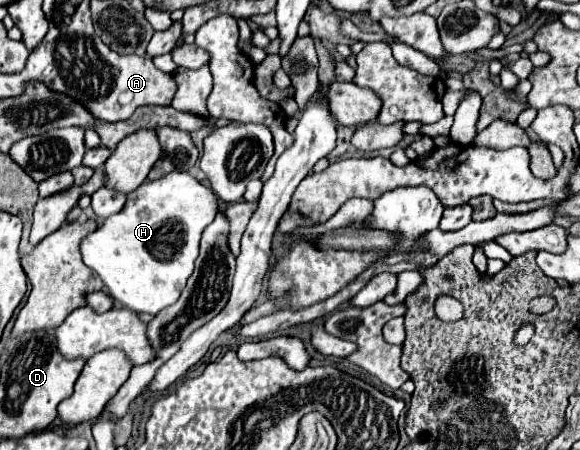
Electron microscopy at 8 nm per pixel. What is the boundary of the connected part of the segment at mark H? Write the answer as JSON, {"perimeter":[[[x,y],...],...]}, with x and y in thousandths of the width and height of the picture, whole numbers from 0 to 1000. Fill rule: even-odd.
{"perimeter":[[[300,380],[272,402],[252,402],[234,424],[221,429],[221,447],[207,473],[179,487],[162,518],[141,531],[138,540],[141,580],[179,624],[186,651],[214,682],[234,696],[269,700],[283,682],[307,669],[314,642],[321,638],[324,616],[331,611],[348,513],[355,509],[355,500],[362,500],[362,491],[369,491],[372,473],[376,473],[376,438],[369,433],[366,420],[348,411],[328,384]]]}

